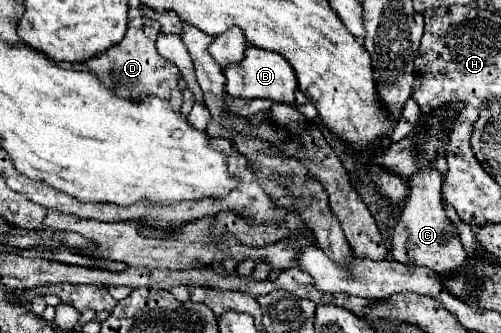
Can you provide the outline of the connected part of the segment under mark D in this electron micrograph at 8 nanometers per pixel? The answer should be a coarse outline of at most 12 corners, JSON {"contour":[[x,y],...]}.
{"contour":[[145,16],[85,62],[113,94],[167,98],[179,112],[181,72],[155,50]]}

